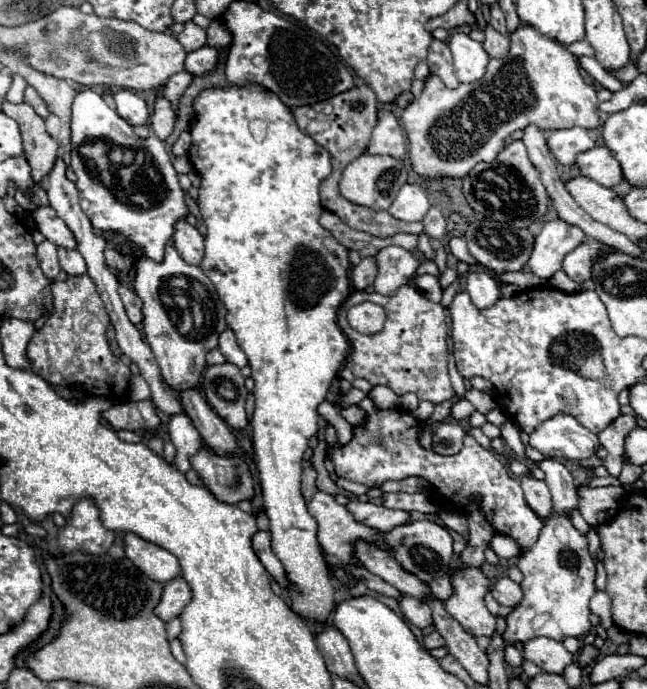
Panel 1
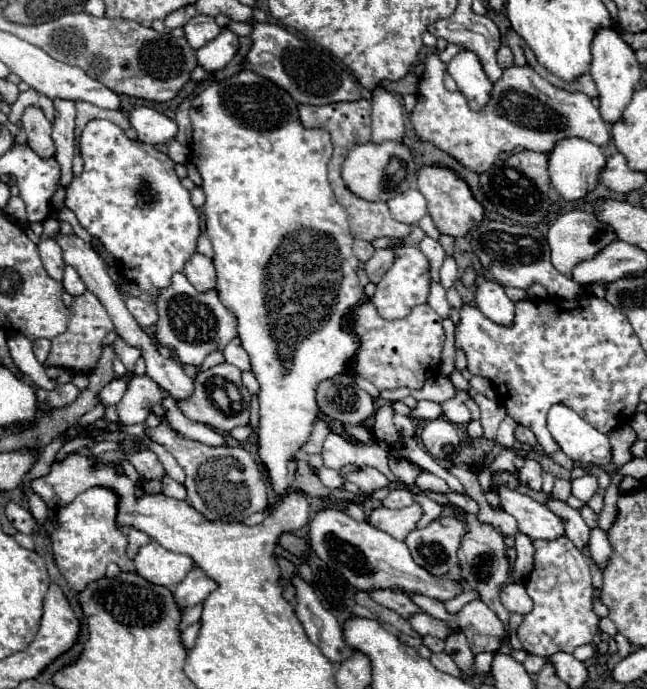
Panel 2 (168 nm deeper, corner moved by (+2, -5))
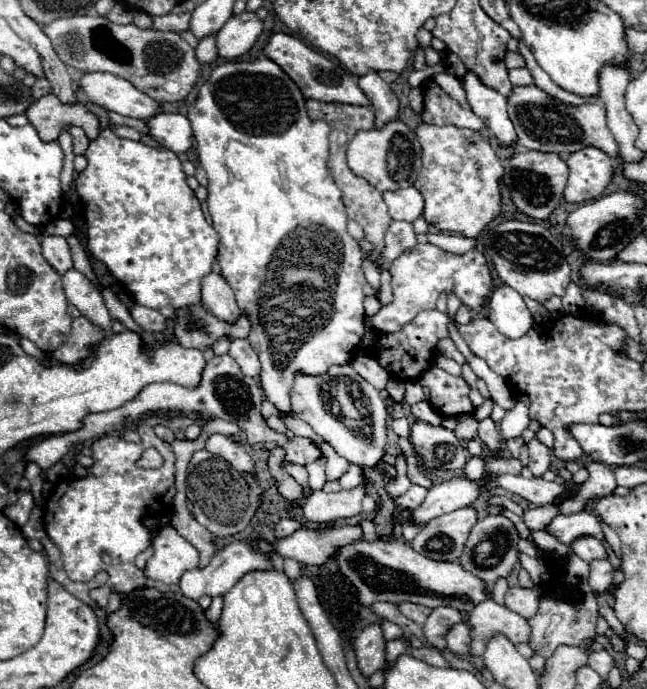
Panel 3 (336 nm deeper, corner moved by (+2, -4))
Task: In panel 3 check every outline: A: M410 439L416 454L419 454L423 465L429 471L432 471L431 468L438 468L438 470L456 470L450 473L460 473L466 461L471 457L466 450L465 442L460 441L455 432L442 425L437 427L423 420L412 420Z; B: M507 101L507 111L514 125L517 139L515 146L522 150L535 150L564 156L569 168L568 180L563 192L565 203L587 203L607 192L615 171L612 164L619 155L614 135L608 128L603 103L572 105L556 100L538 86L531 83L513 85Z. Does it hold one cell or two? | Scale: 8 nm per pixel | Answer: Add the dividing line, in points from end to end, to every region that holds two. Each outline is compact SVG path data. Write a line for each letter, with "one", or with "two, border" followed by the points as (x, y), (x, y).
A: one
B: two, border (564, 156), (586, 145), (593, 145), (605, 151), (614, 160)

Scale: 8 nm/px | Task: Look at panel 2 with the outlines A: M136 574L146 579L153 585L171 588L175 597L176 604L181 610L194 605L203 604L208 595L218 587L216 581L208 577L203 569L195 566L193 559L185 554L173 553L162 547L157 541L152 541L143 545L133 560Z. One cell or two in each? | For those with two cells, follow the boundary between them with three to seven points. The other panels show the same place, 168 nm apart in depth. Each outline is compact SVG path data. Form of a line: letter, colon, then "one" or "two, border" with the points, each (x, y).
A: two, border (195, 566), (184, 578), (172, 589)

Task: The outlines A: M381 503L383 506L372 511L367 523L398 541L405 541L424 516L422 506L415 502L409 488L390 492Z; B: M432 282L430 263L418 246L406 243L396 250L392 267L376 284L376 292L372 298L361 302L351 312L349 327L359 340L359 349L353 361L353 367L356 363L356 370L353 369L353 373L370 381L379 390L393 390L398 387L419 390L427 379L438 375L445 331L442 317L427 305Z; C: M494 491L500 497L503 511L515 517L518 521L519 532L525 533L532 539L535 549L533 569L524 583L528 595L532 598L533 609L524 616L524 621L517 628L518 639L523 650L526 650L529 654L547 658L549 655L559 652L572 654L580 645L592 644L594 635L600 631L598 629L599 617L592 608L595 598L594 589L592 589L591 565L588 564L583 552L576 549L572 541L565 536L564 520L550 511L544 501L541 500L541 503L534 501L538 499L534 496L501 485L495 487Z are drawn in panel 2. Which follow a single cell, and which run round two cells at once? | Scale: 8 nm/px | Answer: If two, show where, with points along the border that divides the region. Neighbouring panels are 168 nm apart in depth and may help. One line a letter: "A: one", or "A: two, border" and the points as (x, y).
A: two, border (415, 502), (402, 508), (383, 506)
B: two, border (368, 300), (373, 304), (375, 310), (388, 320), (402, 318), (418, 304), (426, 304)
C: two, border (564, 536), (557, 536), (549, 540), (538, 538), (533, 542)

